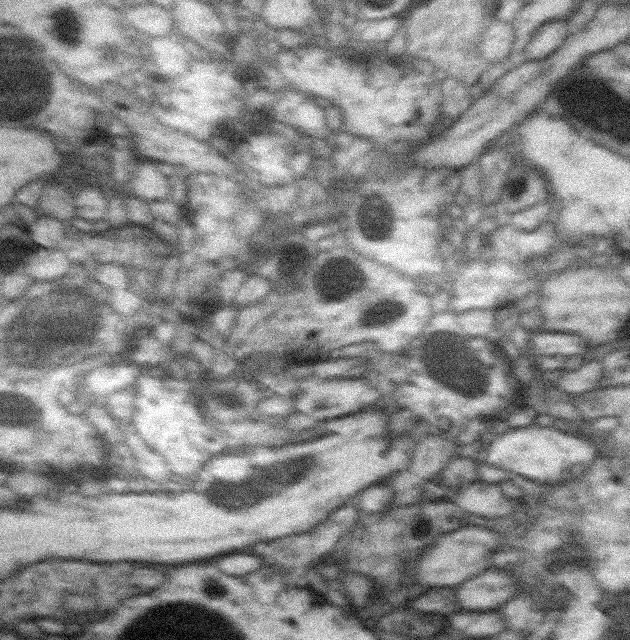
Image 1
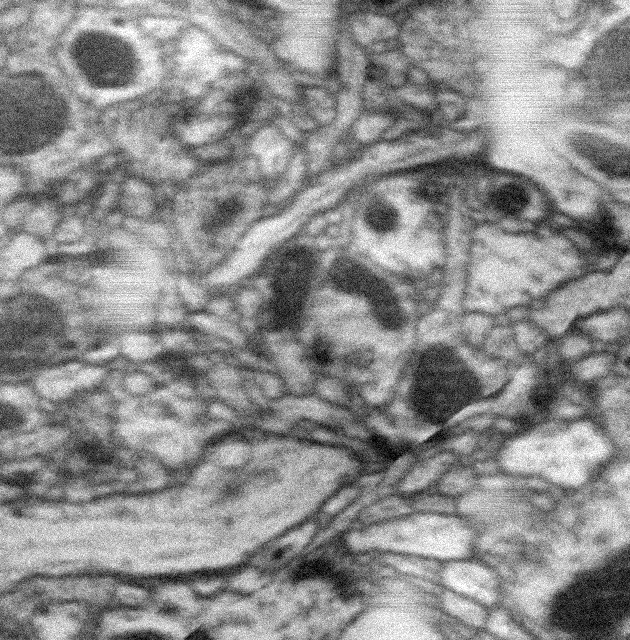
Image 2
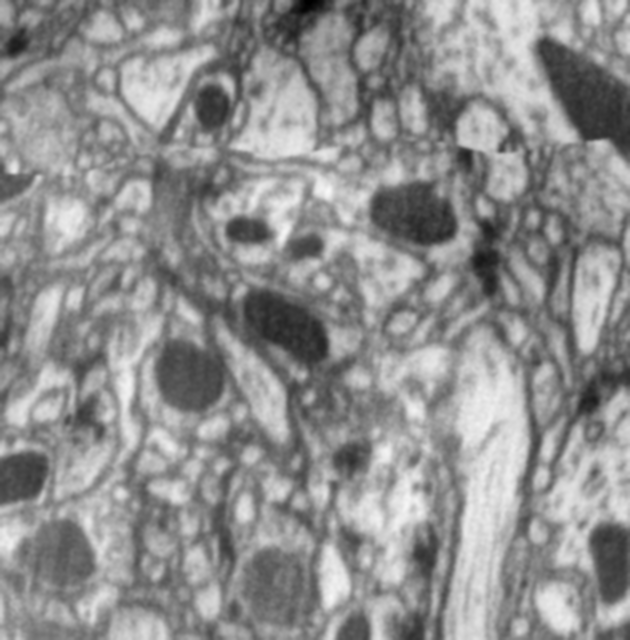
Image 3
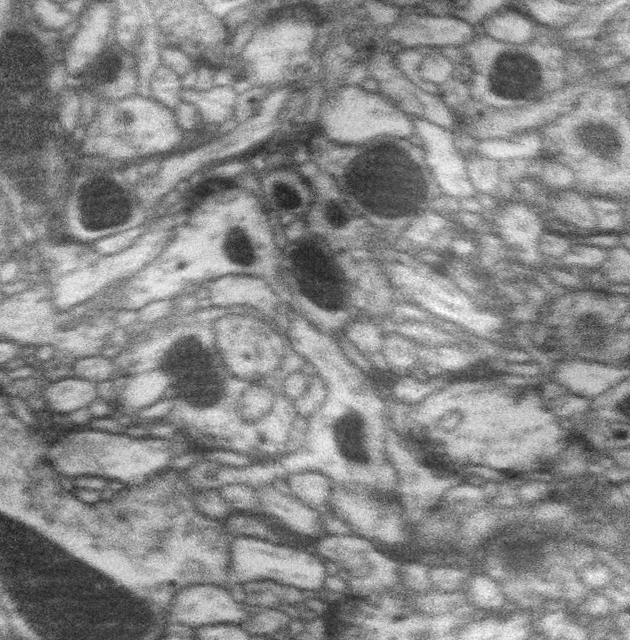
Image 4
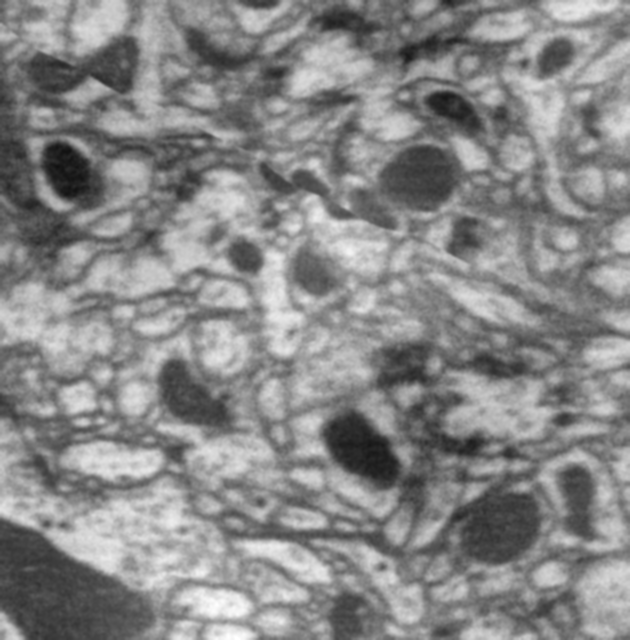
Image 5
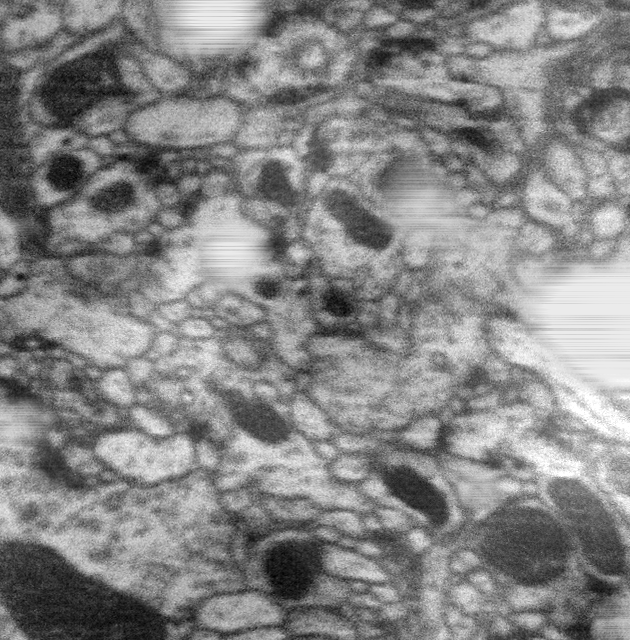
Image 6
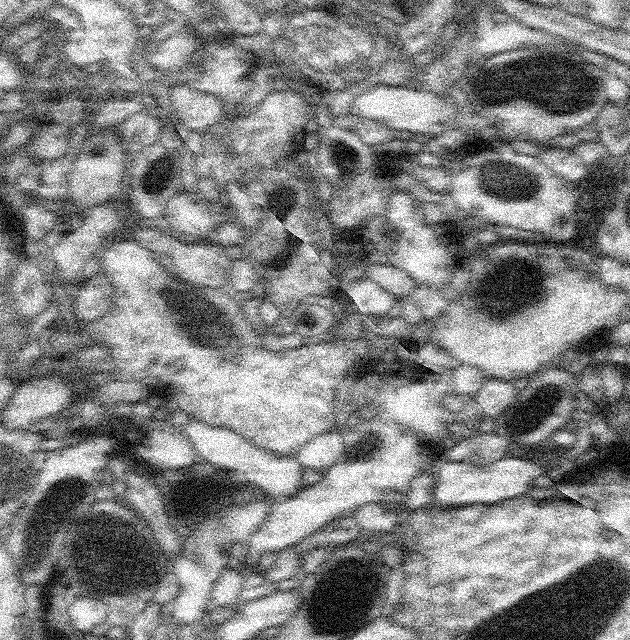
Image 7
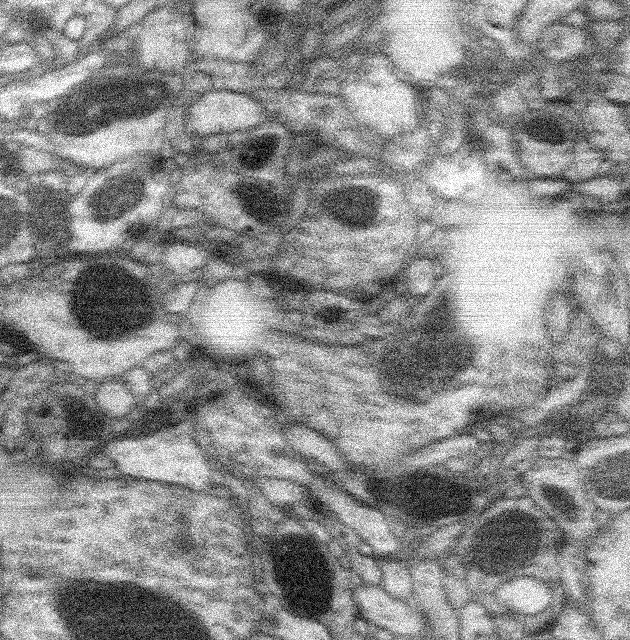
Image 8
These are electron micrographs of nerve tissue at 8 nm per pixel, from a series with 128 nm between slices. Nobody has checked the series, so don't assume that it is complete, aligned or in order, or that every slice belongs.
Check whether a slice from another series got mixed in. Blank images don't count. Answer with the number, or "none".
none

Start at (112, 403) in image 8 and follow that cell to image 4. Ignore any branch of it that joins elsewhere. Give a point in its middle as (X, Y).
(65, 395)

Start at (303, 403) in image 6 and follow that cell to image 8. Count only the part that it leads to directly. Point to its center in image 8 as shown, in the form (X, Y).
(309, 445)

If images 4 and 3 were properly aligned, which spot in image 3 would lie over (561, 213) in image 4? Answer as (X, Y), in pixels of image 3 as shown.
(155, 524)

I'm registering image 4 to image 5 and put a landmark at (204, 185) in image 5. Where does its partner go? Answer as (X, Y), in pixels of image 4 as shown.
(211, 194)

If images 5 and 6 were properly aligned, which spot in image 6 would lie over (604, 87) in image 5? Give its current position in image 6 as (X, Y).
(588, 91)

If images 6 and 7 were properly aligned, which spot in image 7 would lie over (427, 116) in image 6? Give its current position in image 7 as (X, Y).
(200, 110)

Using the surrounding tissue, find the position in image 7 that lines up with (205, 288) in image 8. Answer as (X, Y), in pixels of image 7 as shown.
(387, 286)

